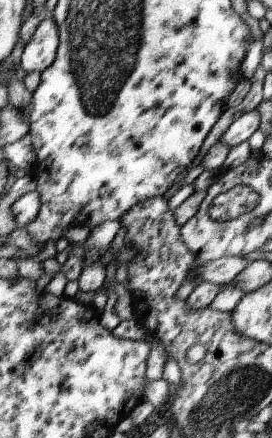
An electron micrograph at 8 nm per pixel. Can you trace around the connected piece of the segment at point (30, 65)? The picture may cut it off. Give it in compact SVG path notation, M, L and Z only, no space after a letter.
M47 16L37 30L33 32L31 40L23 46L23 54L19 58L19 66L25 74L29 72L45 72L55 60L59 46L59 30L51 16Z

